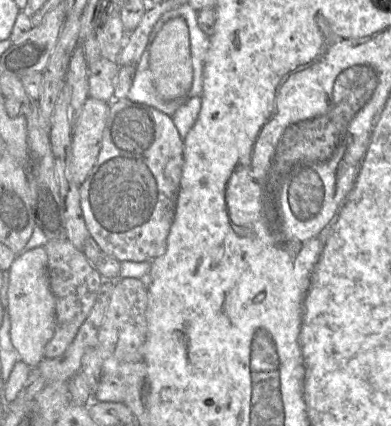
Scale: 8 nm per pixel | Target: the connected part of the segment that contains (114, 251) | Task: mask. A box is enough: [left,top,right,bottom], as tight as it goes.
[79,97,183,262]

